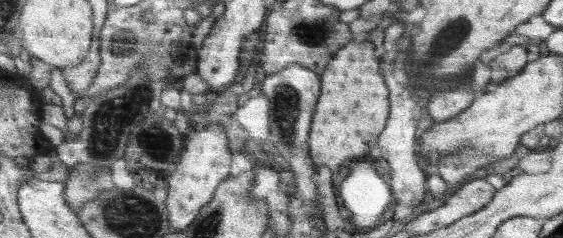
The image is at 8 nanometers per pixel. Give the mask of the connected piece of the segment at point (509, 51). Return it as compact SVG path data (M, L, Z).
M525 47L505 48L503 53L495 57L495 60L489 64L491 68L491 86L497 86L503 83L503 80L516 77L528 63L528 50Z

